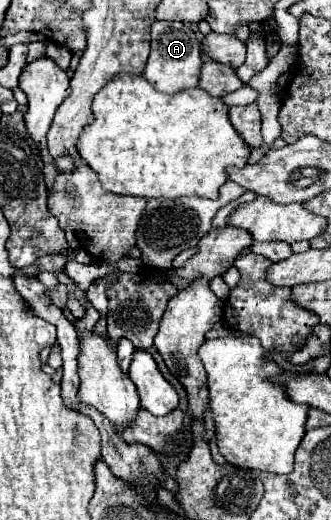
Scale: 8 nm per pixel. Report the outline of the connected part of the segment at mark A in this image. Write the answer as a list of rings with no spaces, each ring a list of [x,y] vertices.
[[[155,21],[155,25],[151,27],[151,53],[149,53],[143,77],[157,91],[177,93],[183,89],[197,87],[201,65],[203,65],[201,45],[195,33],[187,25],[177,23],[177,21]]]

